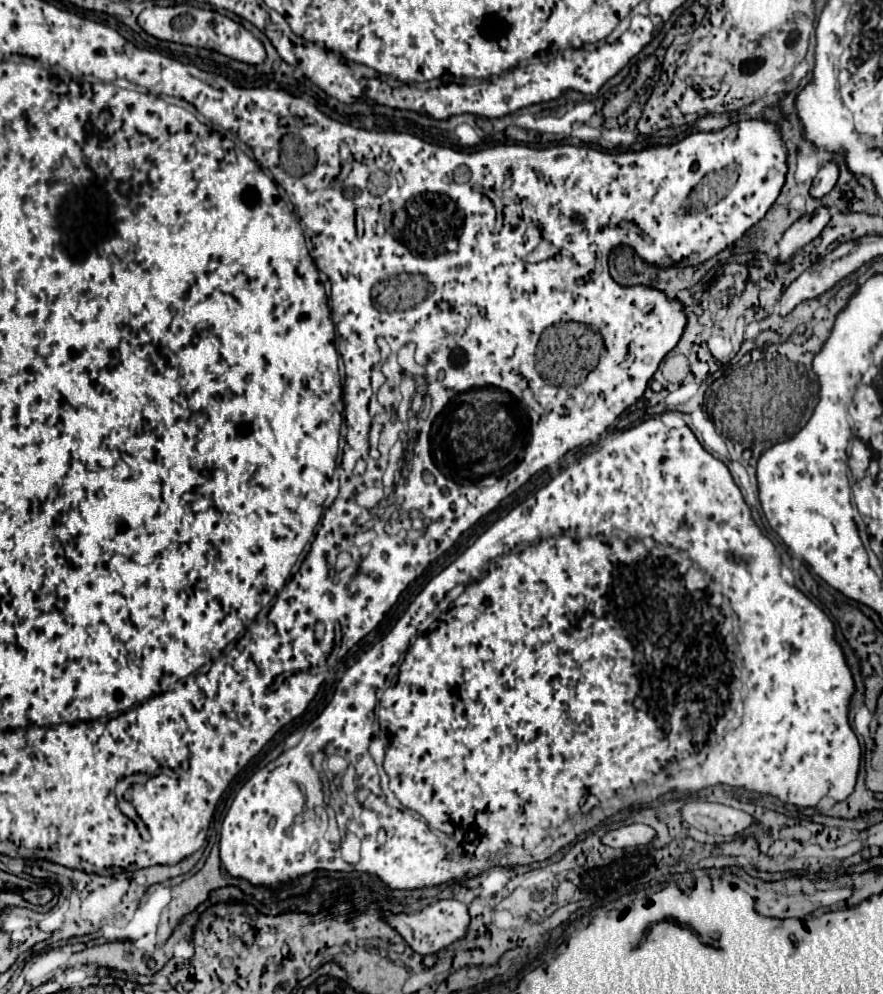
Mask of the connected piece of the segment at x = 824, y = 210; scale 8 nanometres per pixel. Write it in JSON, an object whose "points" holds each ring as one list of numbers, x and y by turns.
{"points":[[817,207,813,213,803,215,799,221,795,221,783,235,779,247,781,247,781,255,779,261,787,261,789,257,793,257,793,253,797,253,803,245,807,245,809,241,813,241,823,229,825,225,831,221,831,211,829,207]]}

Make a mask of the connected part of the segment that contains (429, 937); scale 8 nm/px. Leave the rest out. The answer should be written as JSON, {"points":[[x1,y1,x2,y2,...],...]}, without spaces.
{"points":[[443,899,437,901,429,907,425,907,423,911,415,911,415,913,391,913,391,911,381,911,383,921,387,921,407,943,413,951,421,953,421,955,431,955,437,953,439,949,451,945,453,941,461,939,467,931,469,925,469,913,467,907,459,901,453,899]]}

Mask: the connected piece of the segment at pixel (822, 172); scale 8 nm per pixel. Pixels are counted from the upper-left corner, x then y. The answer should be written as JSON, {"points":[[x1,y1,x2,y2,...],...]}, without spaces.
{"points":[[829,161,825,167,819,169,817,177,813,179,813,185,811,185,811,195,821,199,825,197,837,183,839,179,839,163,837,161]]}

